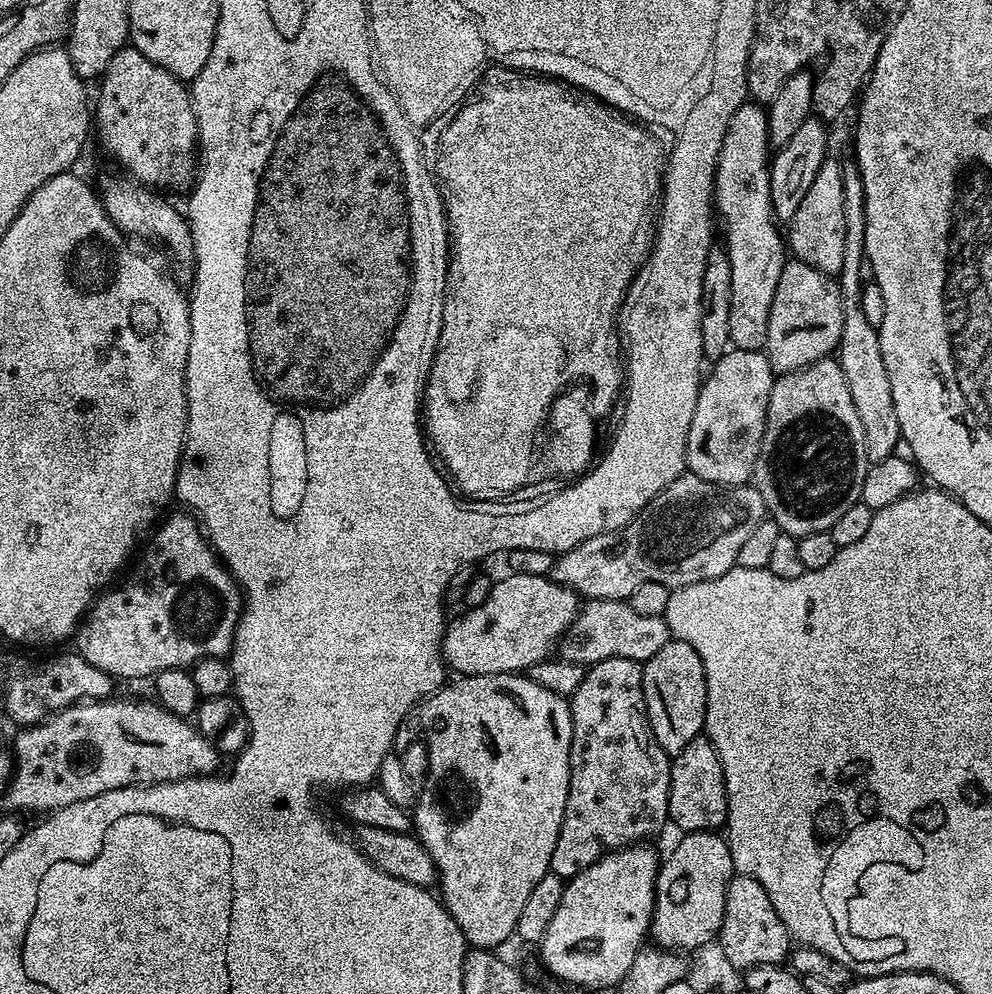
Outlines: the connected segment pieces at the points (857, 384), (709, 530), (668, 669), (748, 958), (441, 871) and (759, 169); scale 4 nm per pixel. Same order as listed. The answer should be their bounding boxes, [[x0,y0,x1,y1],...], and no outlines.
[[836,162,901,463],[550,474,766,602],[642,638,708,757],[718,874,790,970],[414,674,572,950],[714,102,786,351]]

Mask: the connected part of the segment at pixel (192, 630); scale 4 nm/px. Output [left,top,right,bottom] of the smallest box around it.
[74,515,242,680]

